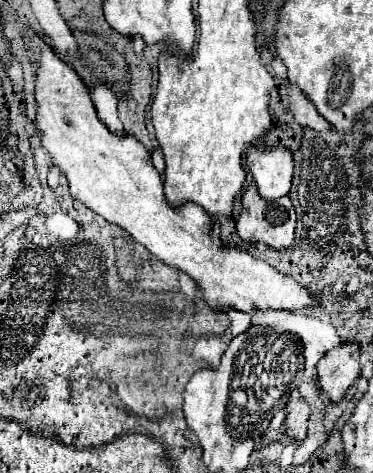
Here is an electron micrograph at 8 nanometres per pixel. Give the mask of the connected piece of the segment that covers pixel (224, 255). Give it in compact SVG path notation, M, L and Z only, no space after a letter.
M24 28L24 44L28 60L36 66L36 128L42 134L42 146L50 154L52 164L66 176L72 198L108 222L124 228L168 266L194 278L204 300L214 310L296 310L316 304L304 286L280 274L264 260L228 246L216 246L208 230L208 218L196 204L188 202L180 208L168 206L162 190L164 180L154 170L148 148L134 136L116 134L100 122L80 76L62 62L32 28Z

